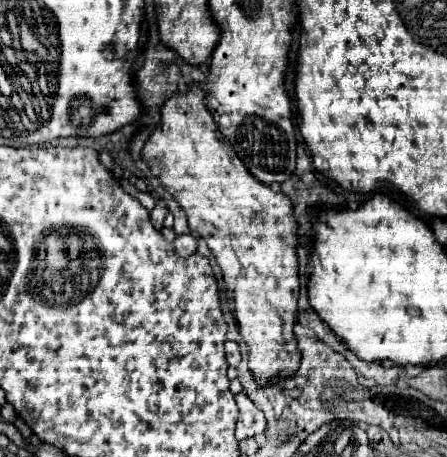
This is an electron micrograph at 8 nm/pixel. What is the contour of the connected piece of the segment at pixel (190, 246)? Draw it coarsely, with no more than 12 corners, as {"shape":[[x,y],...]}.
{"shape":[[179,234],[173,240],[177,256],[191,256],[197,240],[191,234]]}

